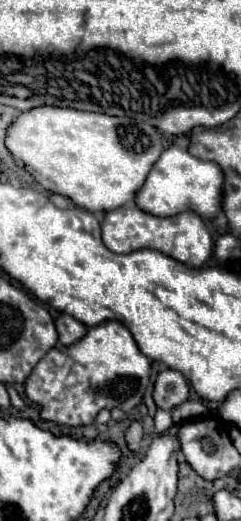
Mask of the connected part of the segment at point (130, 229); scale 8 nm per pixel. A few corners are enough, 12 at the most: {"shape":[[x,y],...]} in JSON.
{"shape":[[138,207],[106,213],[114,253],[156,249],[188,267],[212,255],[204,221],[184,211],[156,217]]}

